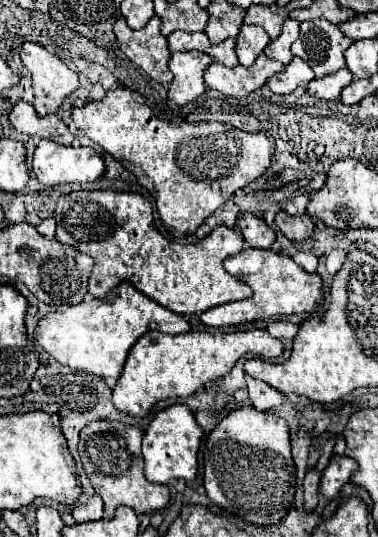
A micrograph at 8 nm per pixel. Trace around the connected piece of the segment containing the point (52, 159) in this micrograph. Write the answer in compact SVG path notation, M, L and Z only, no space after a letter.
M41 139L33 153L33 173L45 187L97 181L103 171L105 163L91 147L63 147Z

